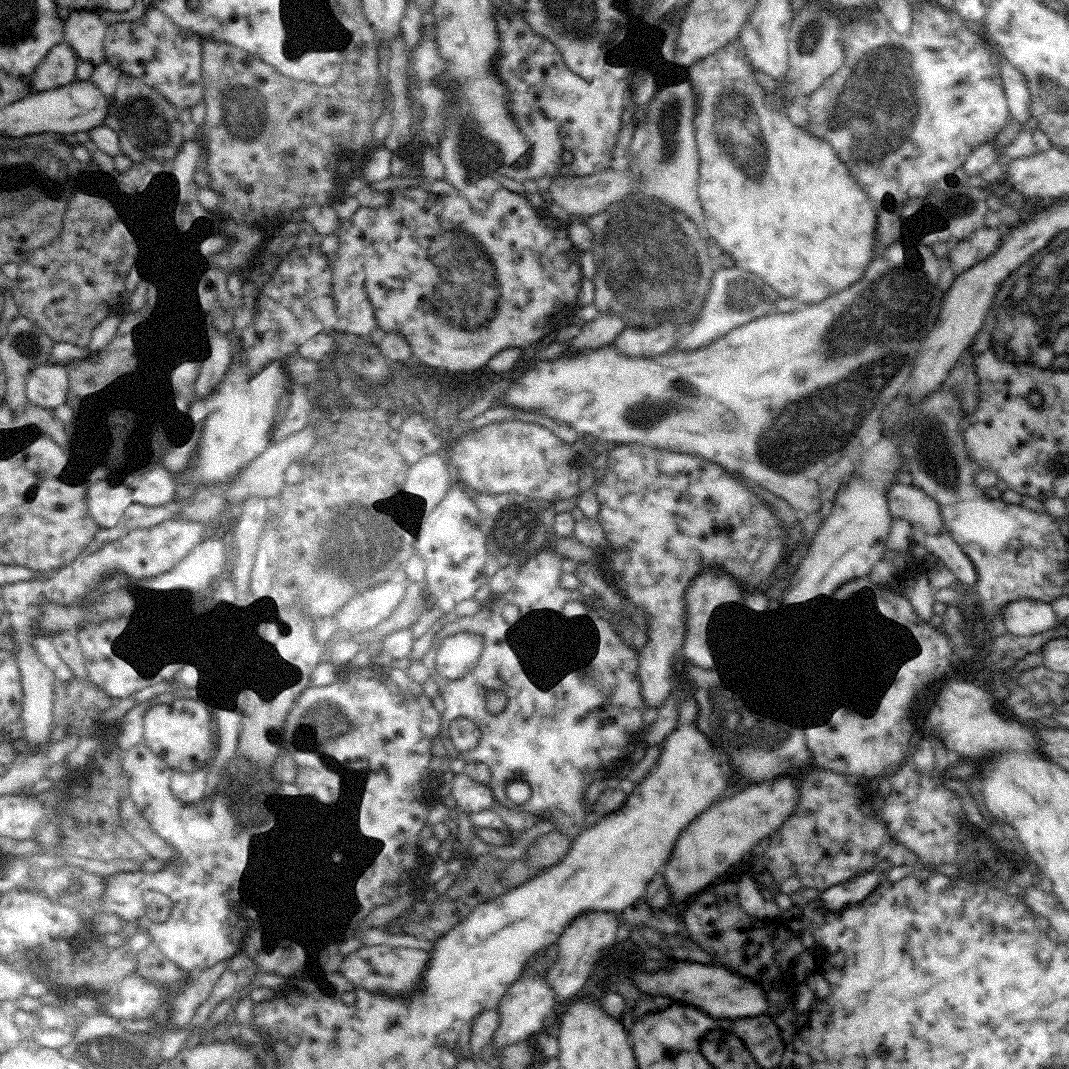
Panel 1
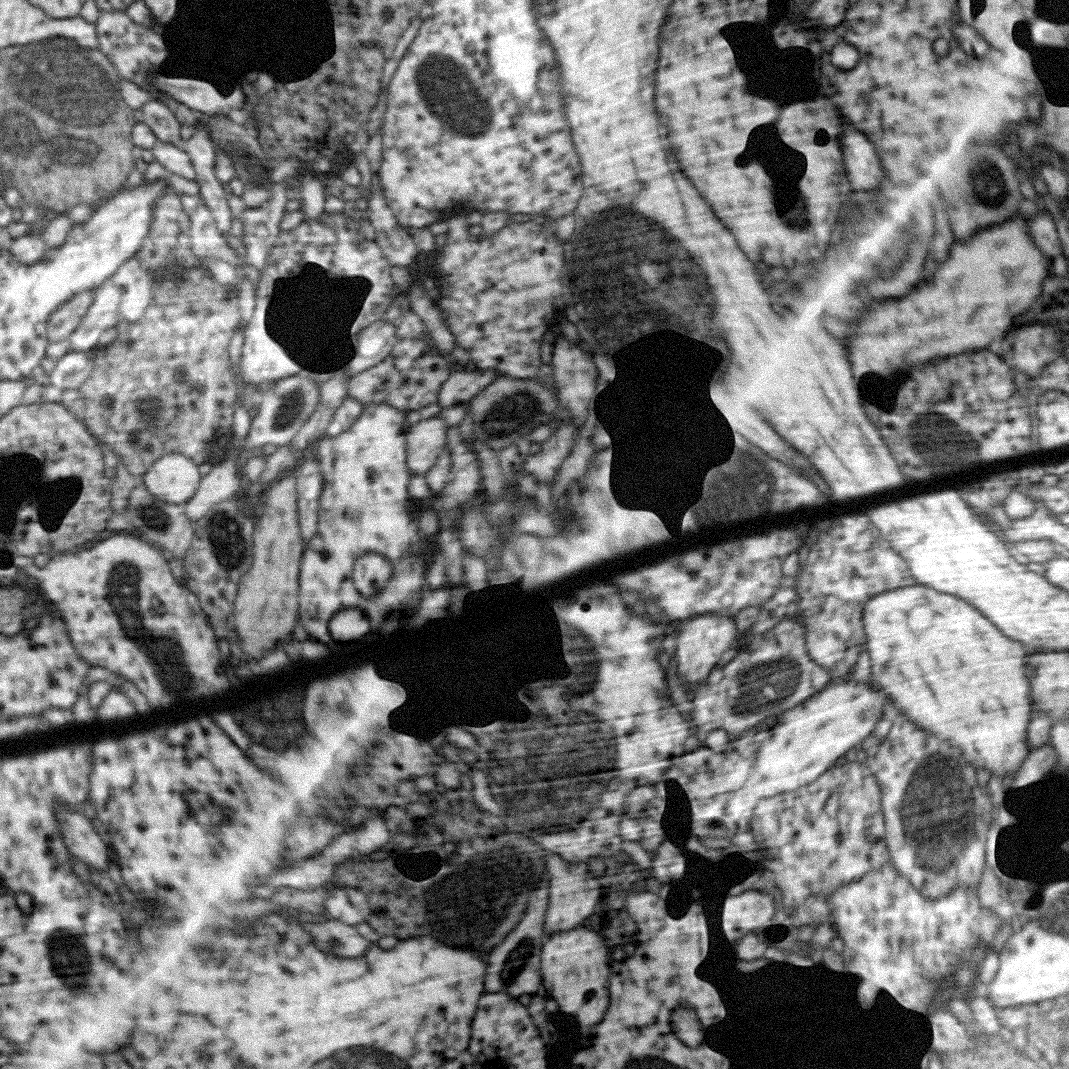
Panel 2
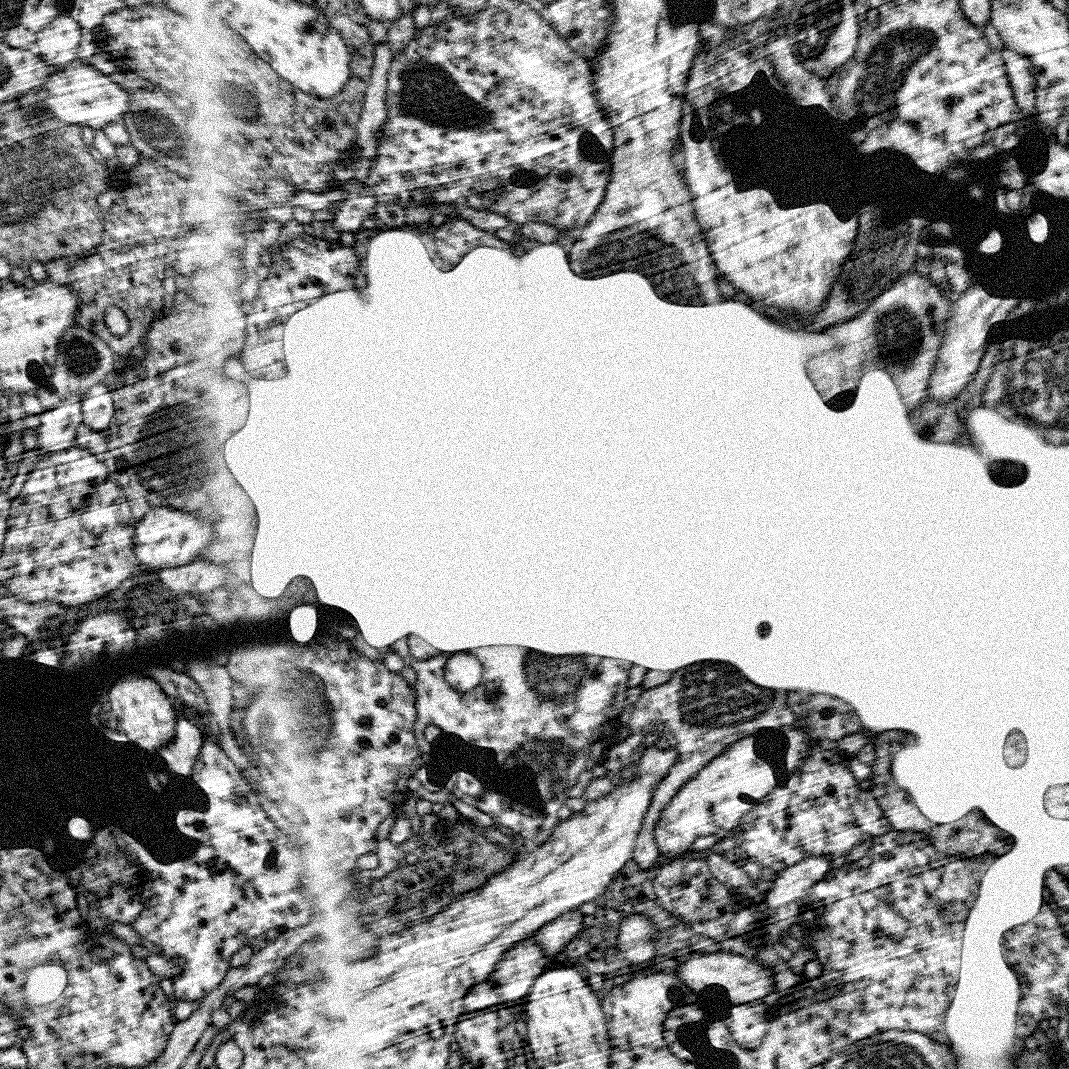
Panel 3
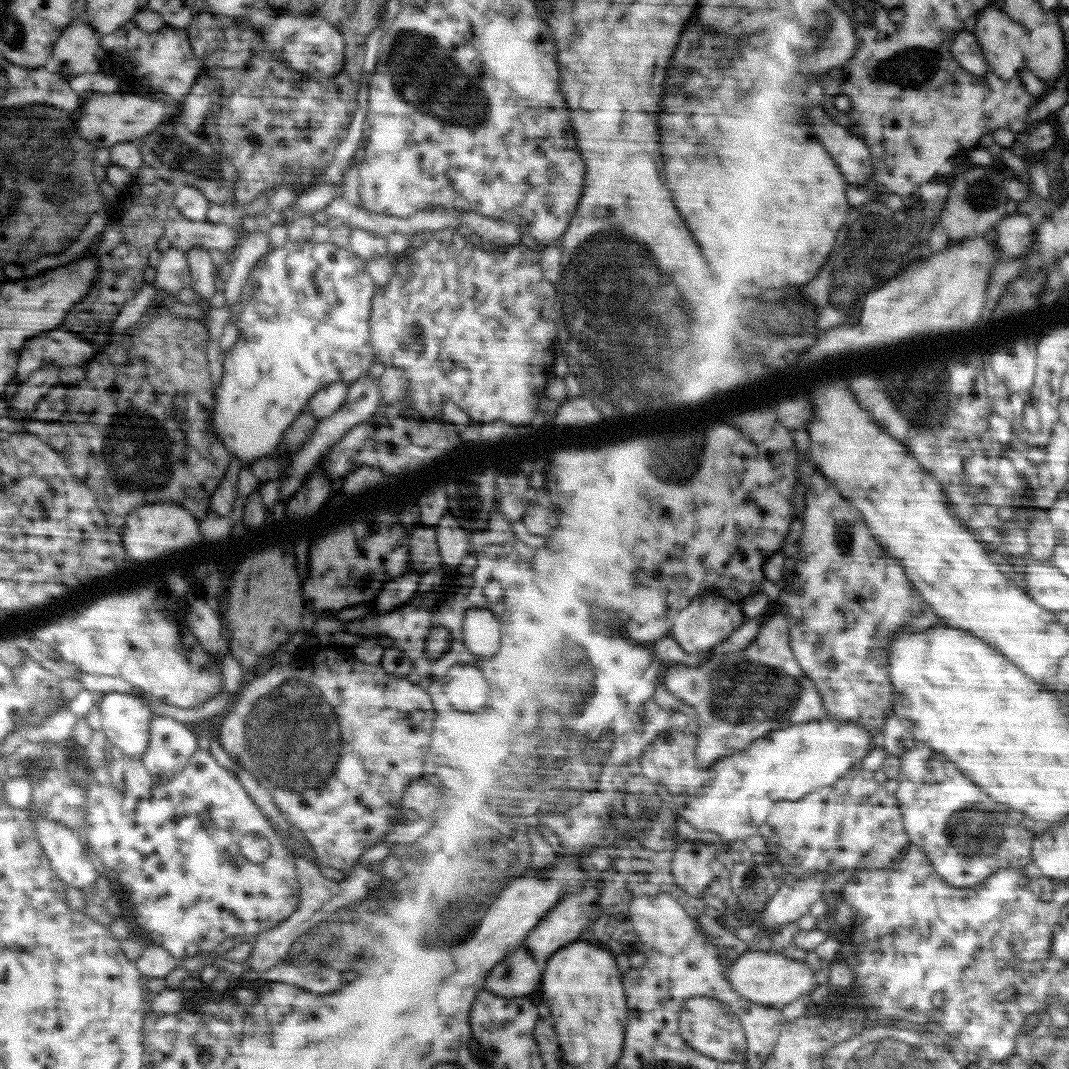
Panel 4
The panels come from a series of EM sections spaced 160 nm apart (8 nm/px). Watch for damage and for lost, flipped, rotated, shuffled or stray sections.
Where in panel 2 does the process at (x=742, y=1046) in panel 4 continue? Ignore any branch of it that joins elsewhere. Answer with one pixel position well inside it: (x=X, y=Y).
(x=684, y=1022)

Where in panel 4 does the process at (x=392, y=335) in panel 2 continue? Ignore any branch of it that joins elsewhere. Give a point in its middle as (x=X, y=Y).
(x=364, y=397)

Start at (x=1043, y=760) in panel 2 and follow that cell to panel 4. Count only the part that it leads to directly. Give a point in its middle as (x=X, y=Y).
(x=1060, y=852)

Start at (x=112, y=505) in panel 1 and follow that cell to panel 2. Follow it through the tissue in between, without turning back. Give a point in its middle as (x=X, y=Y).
(x=171, y=478)

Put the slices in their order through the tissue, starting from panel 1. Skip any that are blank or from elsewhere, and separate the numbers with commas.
1, 3, 4, 2

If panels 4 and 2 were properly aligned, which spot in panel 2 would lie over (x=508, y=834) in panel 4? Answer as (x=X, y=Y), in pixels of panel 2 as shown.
(x=518, y=823)

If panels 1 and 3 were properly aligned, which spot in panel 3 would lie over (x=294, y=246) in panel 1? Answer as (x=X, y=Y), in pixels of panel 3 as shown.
(x=305, y=250)

